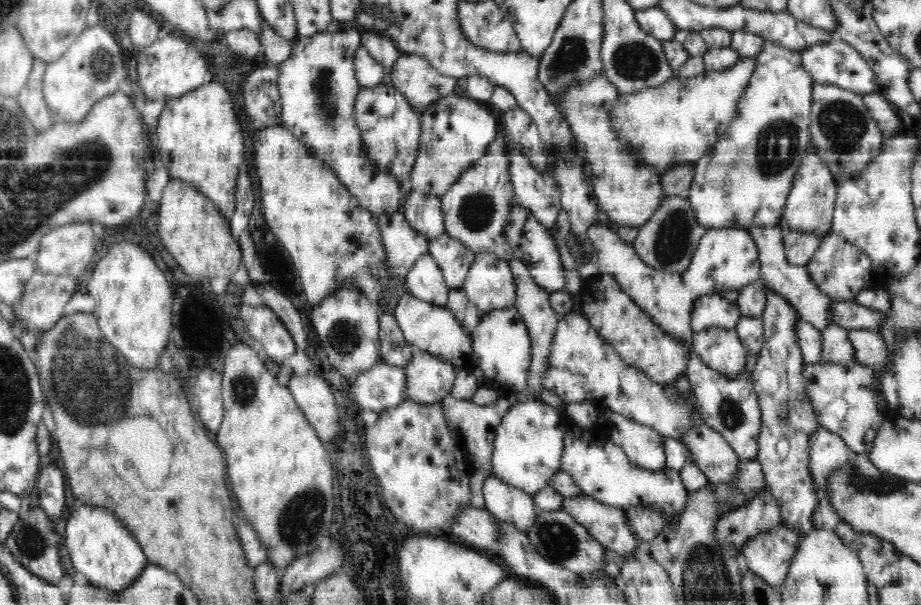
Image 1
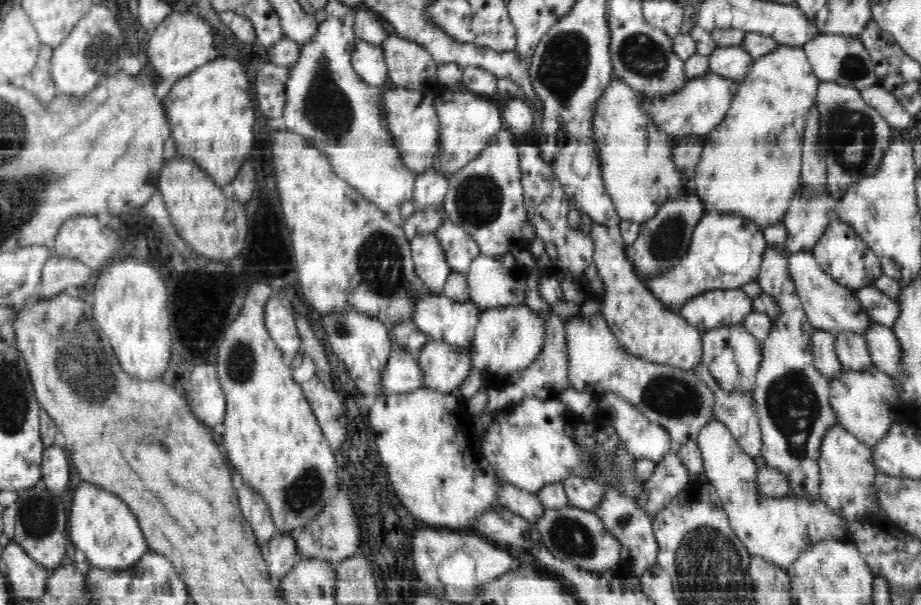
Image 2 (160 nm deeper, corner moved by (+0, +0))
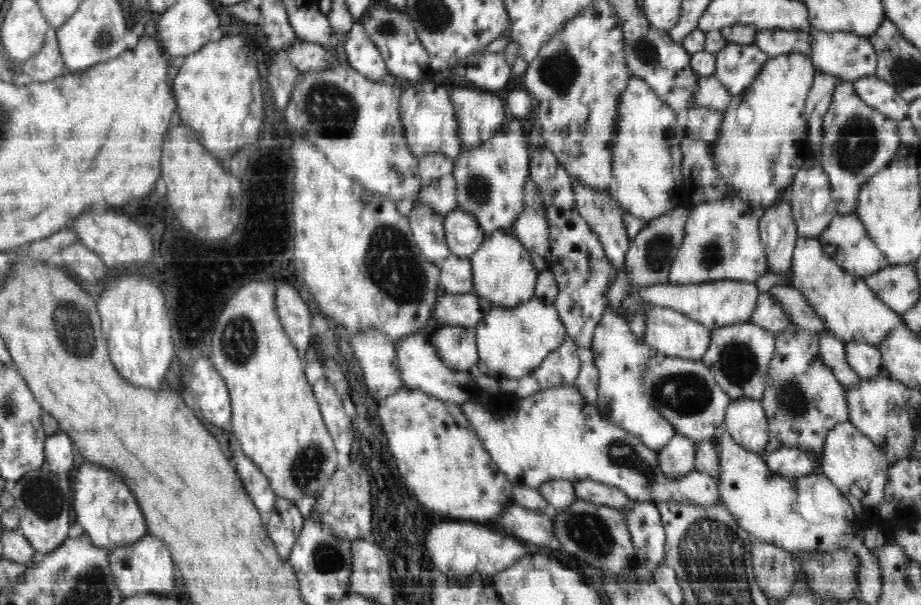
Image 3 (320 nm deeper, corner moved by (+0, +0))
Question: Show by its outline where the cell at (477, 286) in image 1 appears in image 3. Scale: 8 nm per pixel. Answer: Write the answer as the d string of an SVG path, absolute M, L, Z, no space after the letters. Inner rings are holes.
M494 232L486 236L480 248L470 256L472 292L495 307L514 307L534 297L539 271L534 267L531 252L510 232Z

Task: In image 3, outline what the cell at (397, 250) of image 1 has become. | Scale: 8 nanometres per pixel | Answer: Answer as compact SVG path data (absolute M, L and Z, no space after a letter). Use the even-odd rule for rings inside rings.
M454 171L442 175L431 182L431 185L423 185L418 194L418 199L432 209L432 213L446 216L451 210L456 209L456 177Z

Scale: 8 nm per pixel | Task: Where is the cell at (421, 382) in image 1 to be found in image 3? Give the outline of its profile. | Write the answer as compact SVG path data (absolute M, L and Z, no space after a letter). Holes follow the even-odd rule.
M442 325L431 333L431 342L448 368L454 371L476 369L476 327Z

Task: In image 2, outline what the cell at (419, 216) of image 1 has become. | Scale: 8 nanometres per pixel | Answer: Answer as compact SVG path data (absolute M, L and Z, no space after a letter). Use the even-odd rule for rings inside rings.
M430 167L423 173L419 173L414 182L414 194L412 202L415 209L427 209L428 207L440 207L445 201L449 180L444 173Z

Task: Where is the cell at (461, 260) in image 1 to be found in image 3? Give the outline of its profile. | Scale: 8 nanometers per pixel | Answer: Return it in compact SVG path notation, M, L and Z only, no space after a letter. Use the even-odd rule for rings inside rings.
M458 208L444 216L444 230L450 252L457 257L470 258L486 237L476 217Z

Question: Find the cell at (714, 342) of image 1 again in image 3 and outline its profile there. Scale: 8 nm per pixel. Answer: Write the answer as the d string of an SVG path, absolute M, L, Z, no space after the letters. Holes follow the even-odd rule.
M748 320L745 323L717 327L712 331L709 347L701 360L731 399L751 398L760 401L764 388L768 386L768 368L774 350L776 334Z

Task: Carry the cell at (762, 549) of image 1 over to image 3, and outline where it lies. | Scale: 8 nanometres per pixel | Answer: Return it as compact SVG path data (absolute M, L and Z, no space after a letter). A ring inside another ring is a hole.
M724 424L716 428L711 442L716 445L720 464L717 489L722 504L752 537L752 542L773 543L794 556L802 552L836 550L838 546L847 547L857 554L866 549L866 521L856 517L849 500L824 473L819 471L796 480L776 476L768 469L765 457L740 446Z

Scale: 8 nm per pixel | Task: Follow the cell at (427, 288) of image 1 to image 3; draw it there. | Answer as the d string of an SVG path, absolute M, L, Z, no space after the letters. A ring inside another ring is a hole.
M416 198L409 213L409 225L414 241L426 261L439 269L441 262L451 253L445 237L444 217L432 213L428 205Z

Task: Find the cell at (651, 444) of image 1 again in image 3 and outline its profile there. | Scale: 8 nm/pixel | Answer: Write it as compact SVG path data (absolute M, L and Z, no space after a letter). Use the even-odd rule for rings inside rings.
M612 306L605 308L600 322L596 325L591 346L593 358L599 370L596 405L608 420L638 437L648 448L660 451L676 434L676 429L660 412L652 407L648 395L644 395L644 370L654 350L638 341L634 334L615 312Z

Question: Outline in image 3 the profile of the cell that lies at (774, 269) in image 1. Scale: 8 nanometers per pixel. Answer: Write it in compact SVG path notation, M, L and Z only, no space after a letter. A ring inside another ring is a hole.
M800 238L796 239L794 254L791 266L790 284L802 293L803 298L812 306L812 310L820 320L824 321L828 332L832 333L836 338L847 342L866 342L878 347L882 344L893 327L904 325L902 315L894 312L894 309L888 308L884 302L877 298L876 293L868 288L864 277L858 277L854 273L844 272L832 257L828 257L828 253L824 253L824 245L820 244L820 239Z

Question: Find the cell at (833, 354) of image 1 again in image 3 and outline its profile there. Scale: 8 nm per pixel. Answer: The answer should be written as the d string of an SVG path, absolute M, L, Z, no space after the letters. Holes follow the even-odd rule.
M866 342L845 343L846 360L861 378L892 378L884 367L882 353L877 346Z

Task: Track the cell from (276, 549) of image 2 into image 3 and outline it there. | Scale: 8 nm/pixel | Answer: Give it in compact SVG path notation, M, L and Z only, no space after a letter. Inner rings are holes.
M277 498L274 508L264 514L263 522L270 542L276 546L283 560L289 560L296 540L304 528L304 516L292 502Z

